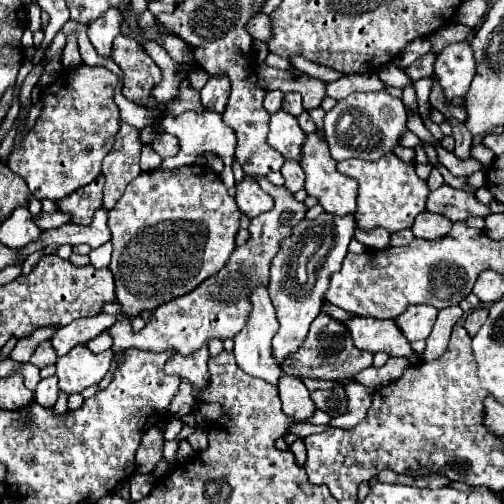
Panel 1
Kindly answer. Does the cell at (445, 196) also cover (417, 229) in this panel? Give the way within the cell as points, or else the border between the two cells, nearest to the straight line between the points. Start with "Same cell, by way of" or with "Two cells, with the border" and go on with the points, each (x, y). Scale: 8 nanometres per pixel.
Two cells, with the border (425, 210), (430, 211), (430, 213), (444, 215), (446, 219), (449, 219), (453, 222)

